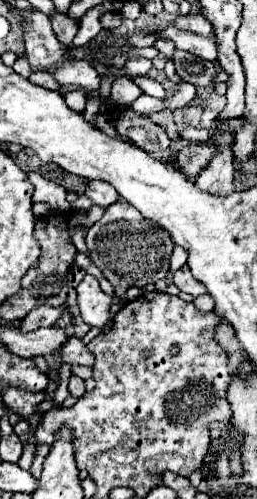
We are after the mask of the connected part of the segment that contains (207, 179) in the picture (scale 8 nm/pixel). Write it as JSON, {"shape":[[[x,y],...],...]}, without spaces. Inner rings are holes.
{"shape":[[[218,132],[212,136],[214,144],[218,144],[218,154],[210,160],[210,164],[200,172],[196,178],[196,186],[212,192],[216,196],[220,194],[232,194],[236,190],[234,186],[234,154],[230,150],[230,144],[234,142],[234,136],[228,132]]]}

